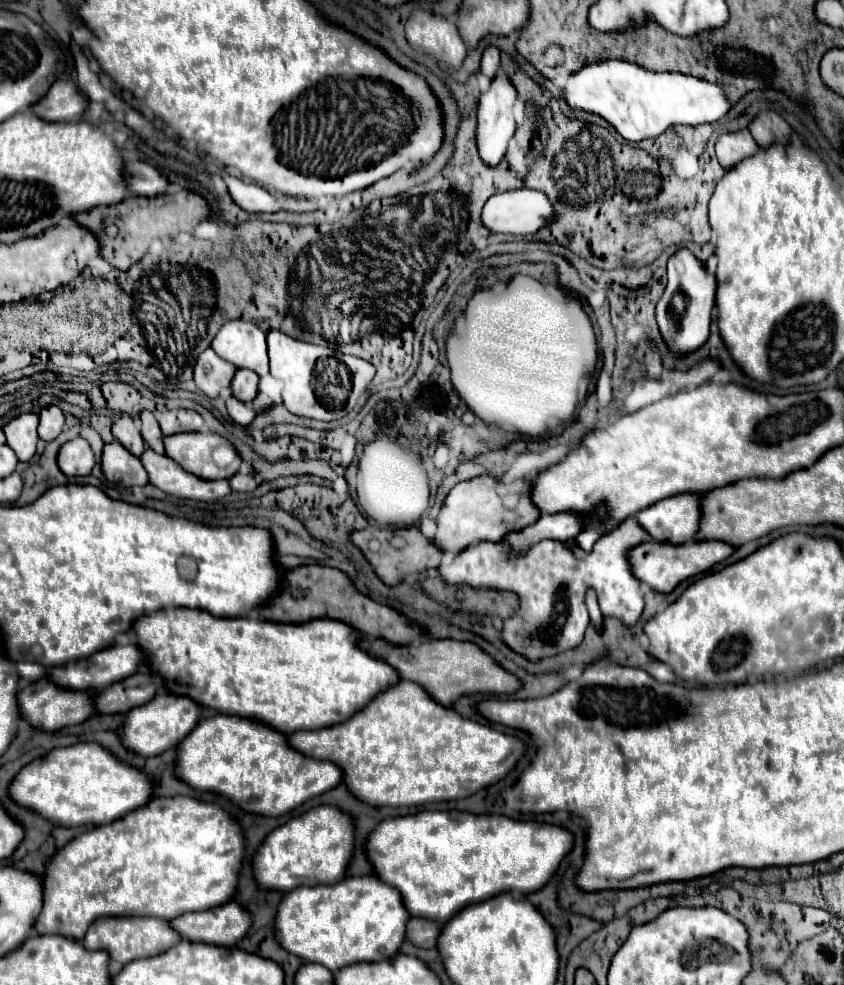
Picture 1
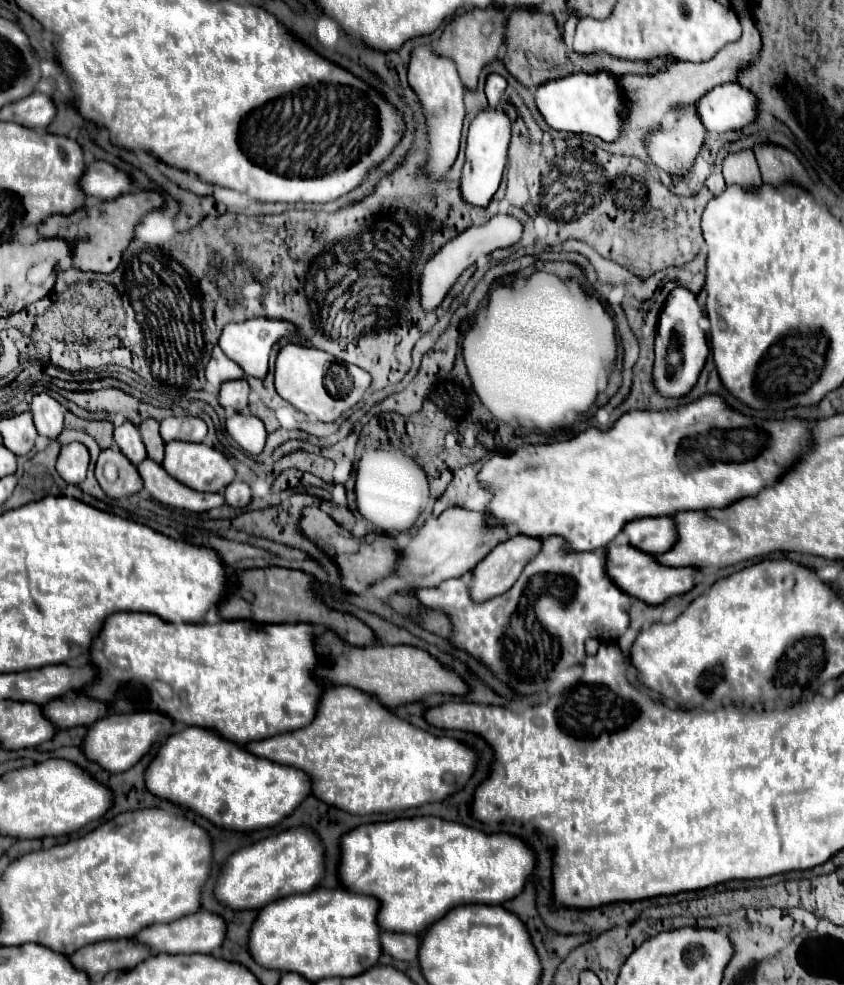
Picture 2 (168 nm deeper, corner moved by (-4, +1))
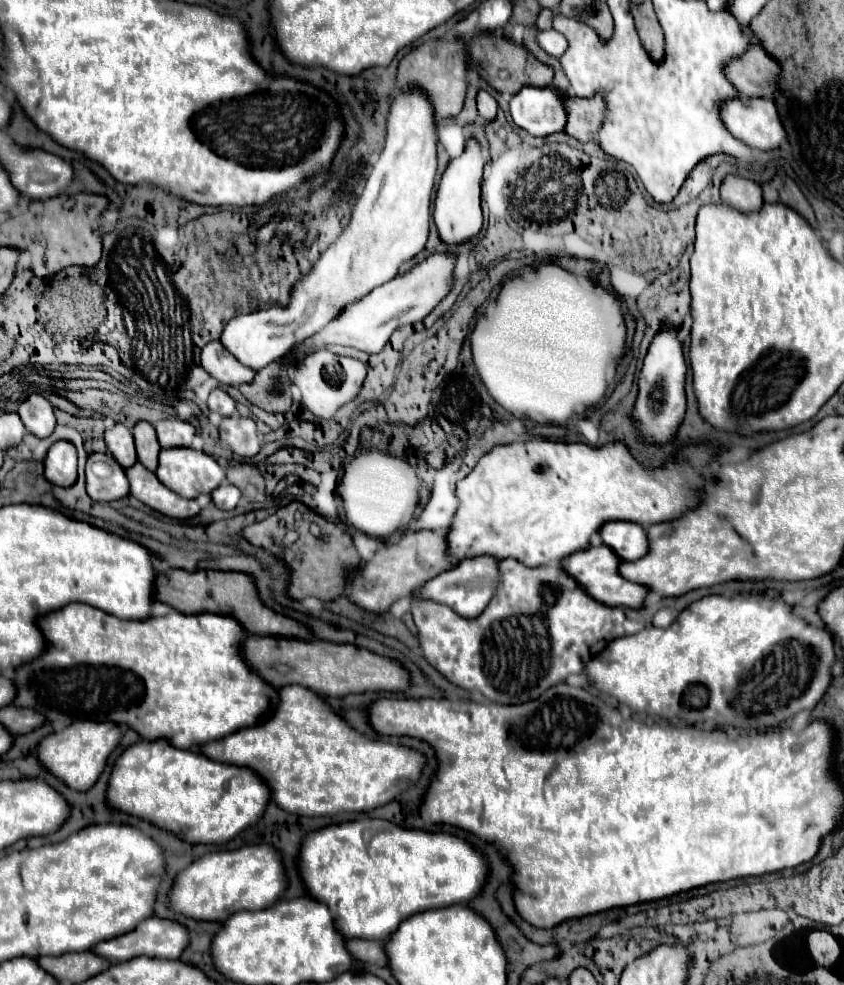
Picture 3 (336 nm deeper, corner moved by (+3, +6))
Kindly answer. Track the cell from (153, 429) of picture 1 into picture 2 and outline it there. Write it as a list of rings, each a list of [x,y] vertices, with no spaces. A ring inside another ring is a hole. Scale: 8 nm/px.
[[[144,420],[138,430],[142,434],[142,440],[144,440],[144,446],[146,446],[146,452],[148,452],[148,458],[154,460],[154,462],[162,462],[164,460],[164,440],[160,438],[160,432],[158,432],[160,424],[158,420]]]

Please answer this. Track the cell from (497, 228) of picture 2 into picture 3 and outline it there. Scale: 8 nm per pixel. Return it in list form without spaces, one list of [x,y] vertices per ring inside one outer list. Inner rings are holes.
[[[455,251],[431,253],[429,257],[425,257],[423,261],[413,265],[407,273],[375,287],[361,301],[347,305],[347,309],[341,313],[339,319],[333,319],[325,329],[315,333],[315,337],[309,337],[299,345],[301,351],[293,357],[293,361],[311,351],[321,349],[321,345],[331,345],[331,343],[349,345],[349,347],[355,347],[365,353],[379,353],[387,345],[387,341],[395,329],[423,321],[433,311],[433,307],[437,307],[447,297],[447,293],[453,287],[455,265],[457,265]]]

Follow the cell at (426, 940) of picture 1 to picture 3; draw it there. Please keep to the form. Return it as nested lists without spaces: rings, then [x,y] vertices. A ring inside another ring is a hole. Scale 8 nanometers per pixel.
[[[349,939],[347,941],[347,949],[359,961],[373,963],[377,967],[385,967],[389,963],[389,957],[385,953],[385,947],[379,941],[371,941],[371,939]]]

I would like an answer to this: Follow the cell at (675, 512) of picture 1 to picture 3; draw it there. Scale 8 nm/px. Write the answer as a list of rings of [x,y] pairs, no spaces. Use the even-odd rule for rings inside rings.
[[[609,521],[601,527],[601,539],[623,561],[637,561],[647,553],[647,531],[639,523]]]

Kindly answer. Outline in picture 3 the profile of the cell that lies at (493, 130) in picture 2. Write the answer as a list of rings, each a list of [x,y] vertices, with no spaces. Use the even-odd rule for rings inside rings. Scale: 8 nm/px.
[[[471,137],[465,143],[465,149],[459,157],[451,159],[437,191],[437,199],[433,205],[433,221],[437,225],[439,237],[449,245],[459,245],[469,241],[481,231],[483,217],[481,217],[481,181],[483,181],[483,167],[485,167],[485,153],[481,143]]]

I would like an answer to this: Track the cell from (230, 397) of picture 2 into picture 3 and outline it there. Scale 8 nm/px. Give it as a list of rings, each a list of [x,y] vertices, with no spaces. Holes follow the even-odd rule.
[[[215,387],[207,399],[207,405],[209,405],[209,411],[215,411],[223,417],[231,417],[235,413],[235,401],[229,397],[227,391]]]

